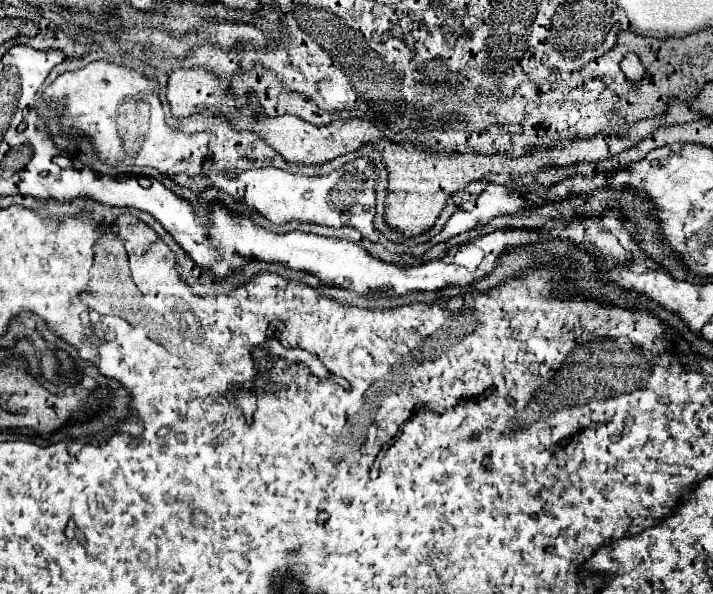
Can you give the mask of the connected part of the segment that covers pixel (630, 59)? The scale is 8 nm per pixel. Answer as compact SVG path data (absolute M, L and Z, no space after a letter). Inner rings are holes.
M628 53L628 55L622 59L620 69L622 69L622 73L626 75L626 79L628 79L632 85L638 85L638 83L644 79L644 75L642 75L642 63L640 63L638 55L634 55L634 53Z

